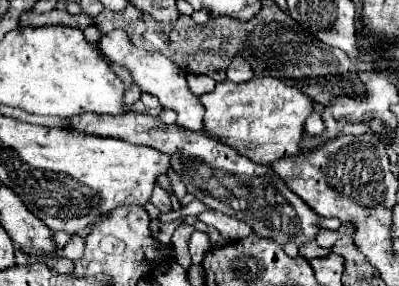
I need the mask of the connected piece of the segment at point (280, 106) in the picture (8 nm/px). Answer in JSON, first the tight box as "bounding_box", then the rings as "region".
{"bounding_box":[200,78,312,164],"region":[[[252,78],[250,82],[234,84],[230,80],[218,82],[216,88],[208,94],[200,96],[202,106],[206,108],[204,114],[204,132],[212,138],[220,140],[222,144],[230,144],[238,154],[254,160],[256,164],[272,164],[274,160],[296,156],[298,154],[298,142],[304,134],[304,120],[312,114],[312,98],[304,96],[300,90],[286,86],[284,82],[276,78]]]}

